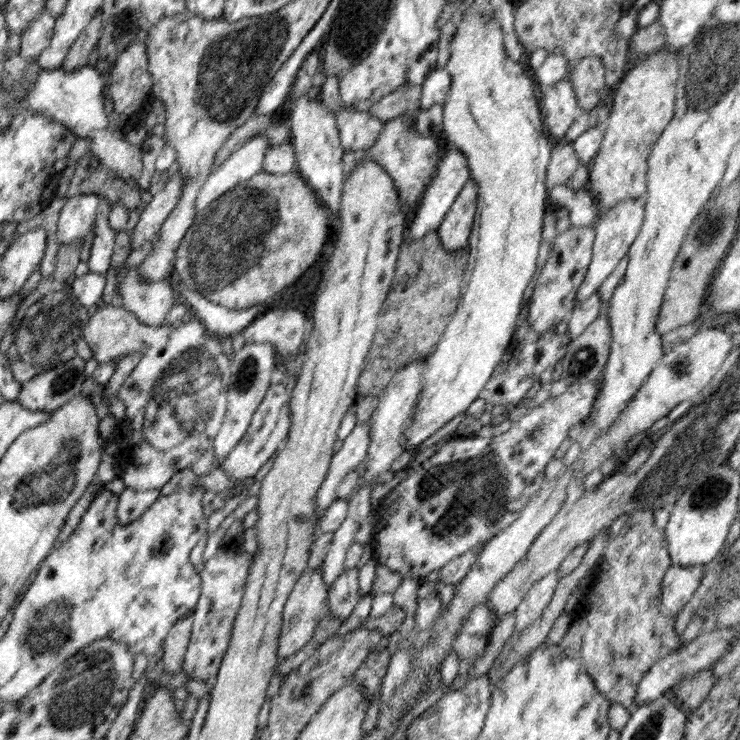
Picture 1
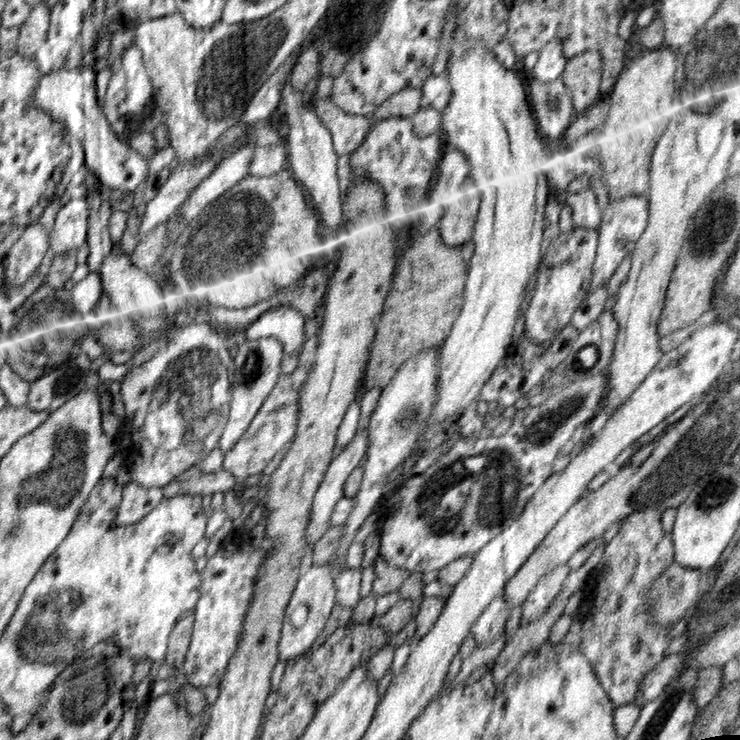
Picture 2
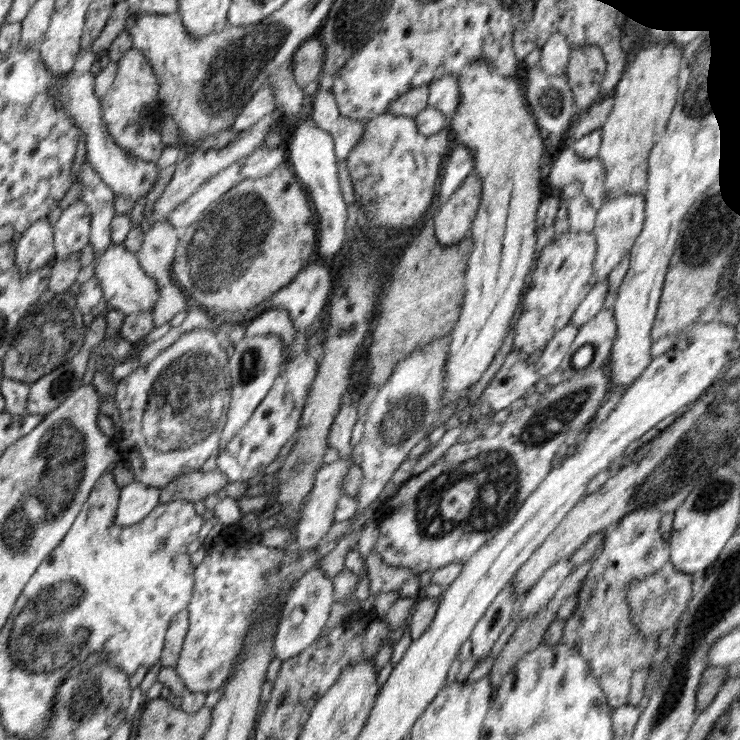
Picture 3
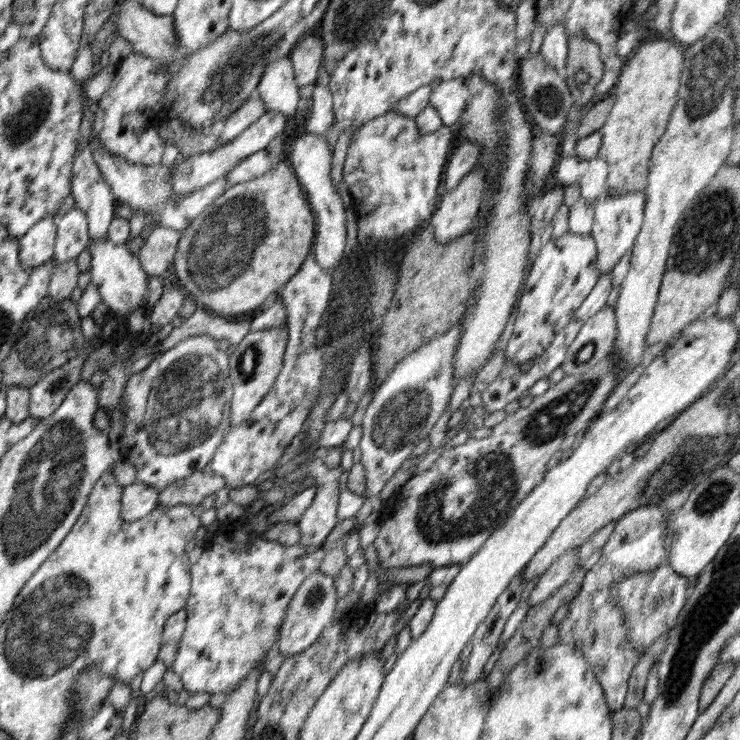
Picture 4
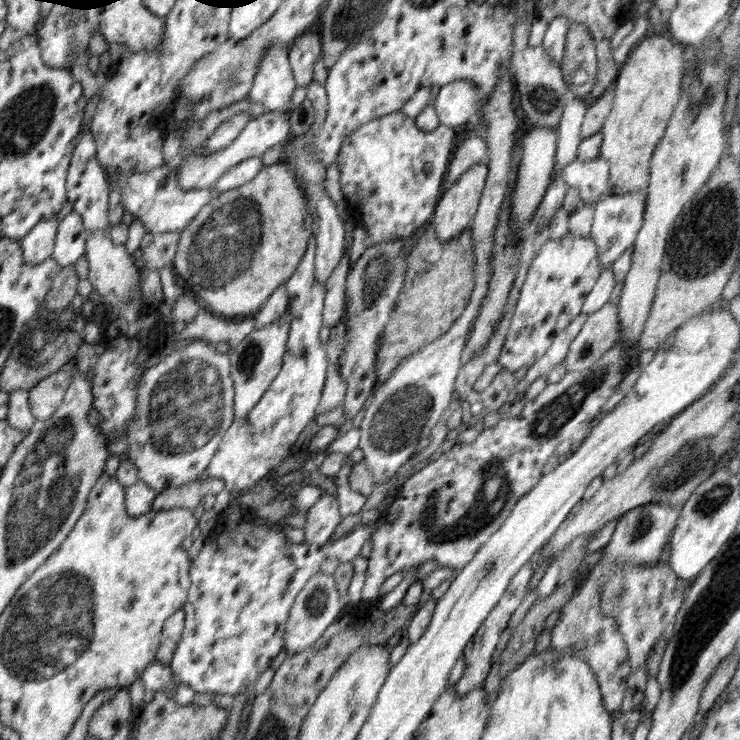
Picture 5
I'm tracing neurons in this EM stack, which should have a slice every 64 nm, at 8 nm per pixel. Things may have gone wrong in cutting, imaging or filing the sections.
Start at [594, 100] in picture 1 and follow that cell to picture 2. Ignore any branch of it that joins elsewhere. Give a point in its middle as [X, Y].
[583, 75]

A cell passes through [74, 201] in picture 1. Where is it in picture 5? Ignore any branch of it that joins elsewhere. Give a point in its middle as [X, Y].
[71, 244]

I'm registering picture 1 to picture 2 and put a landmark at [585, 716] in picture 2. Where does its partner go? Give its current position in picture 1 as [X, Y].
[582, 717]

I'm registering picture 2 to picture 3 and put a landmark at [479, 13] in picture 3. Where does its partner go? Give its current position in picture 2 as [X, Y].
[476, 14]

